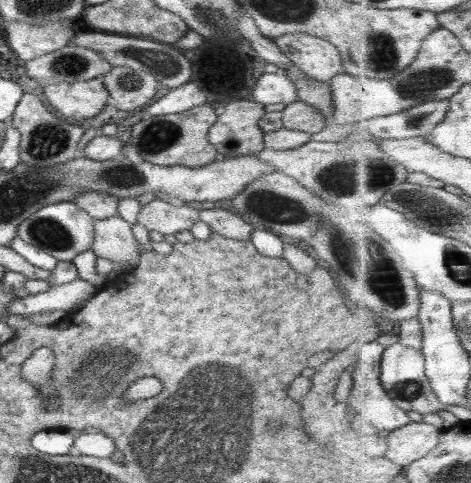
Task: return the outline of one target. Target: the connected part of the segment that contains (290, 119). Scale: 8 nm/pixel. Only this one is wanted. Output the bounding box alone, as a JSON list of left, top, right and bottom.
[283,100,326,134]

